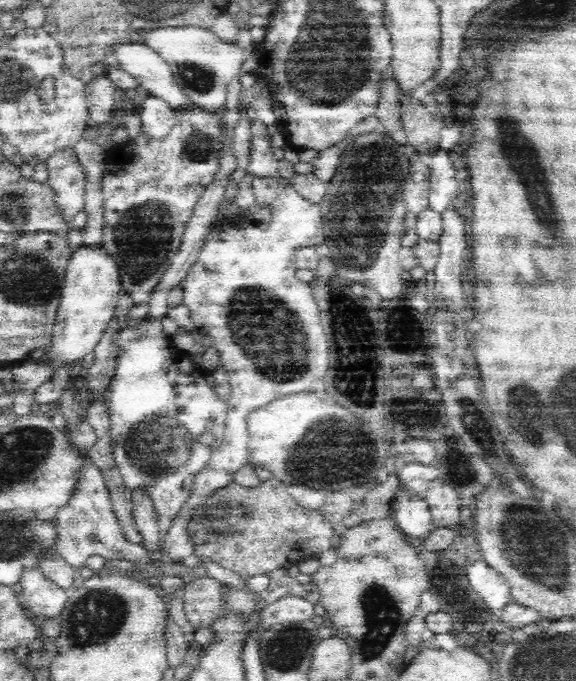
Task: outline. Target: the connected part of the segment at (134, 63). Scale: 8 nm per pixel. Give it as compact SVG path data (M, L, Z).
M139 40L130 44L114 44L114 53L120 63L119 68L132 76L144 90L148 90L151 97L166 101L175 110L194 103L174 81L170 66Z

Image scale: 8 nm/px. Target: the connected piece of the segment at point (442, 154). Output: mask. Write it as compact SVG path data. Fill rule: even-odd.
M442 149L427 160L429 165L429 204L428 208L442 214L459 195L461 186L456 182L454 160L457 157Z

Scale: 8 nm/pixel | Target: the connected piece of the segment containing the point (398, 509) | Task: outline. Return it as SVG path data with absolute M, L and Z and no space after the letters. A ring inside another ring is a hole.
M399 488L394 499L391 504L396 526L406 536L424 540L435 529L430 508L424 498L410 490Z

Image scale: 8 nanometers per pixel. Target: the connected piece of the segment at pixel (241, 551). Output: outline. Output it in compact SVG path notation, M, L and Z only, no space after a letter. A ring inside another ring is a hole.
M272 476L261 481L254 488L246 488L230 481L224 488L212 492L204 504L194 512L188 522L190 537L194 540L194 555L208 558L226 570L244 579L258 574L268 575L279 568L288 569L306 560L319 561L324 552L330 550L335 531L319 511L299 506L289 494L289 485Z

